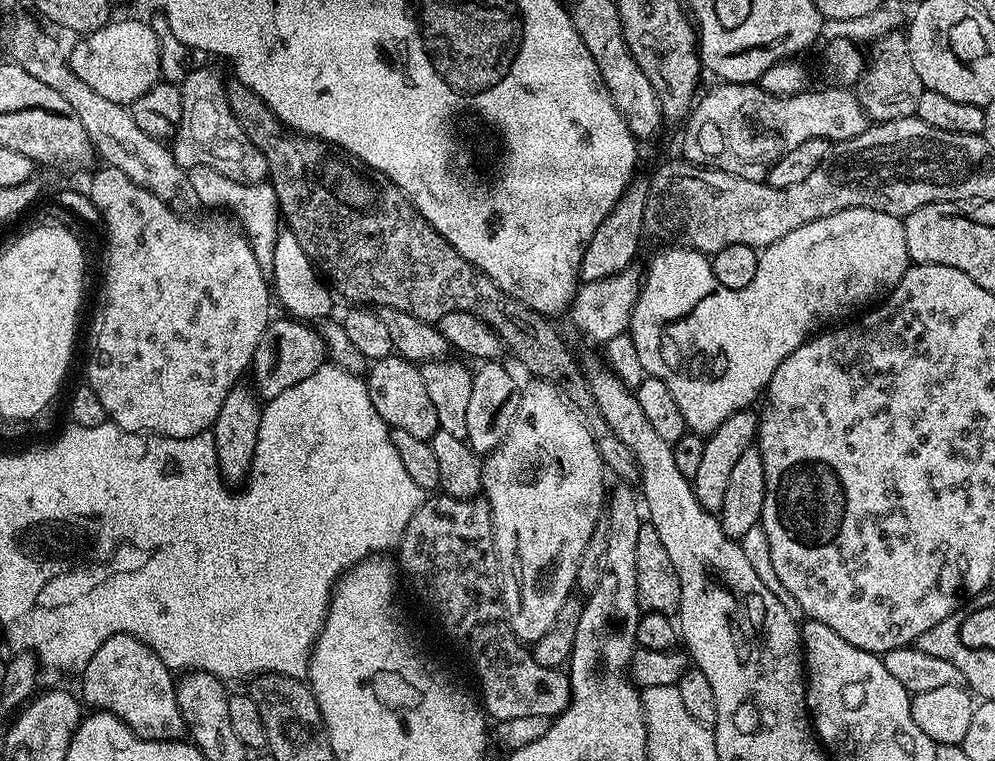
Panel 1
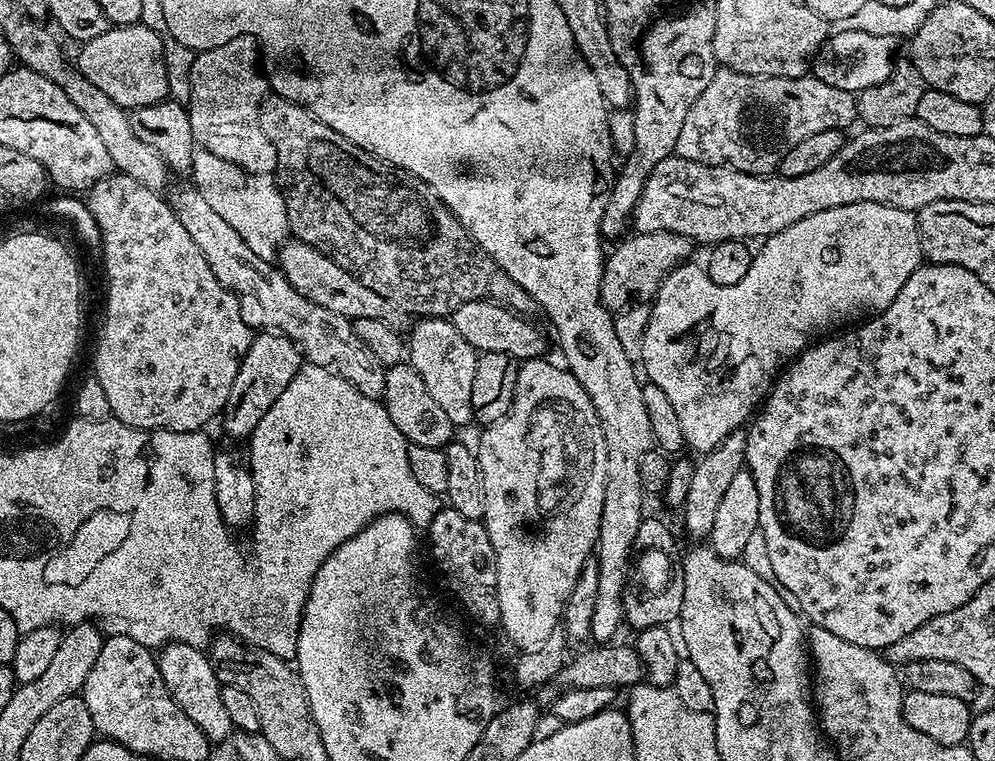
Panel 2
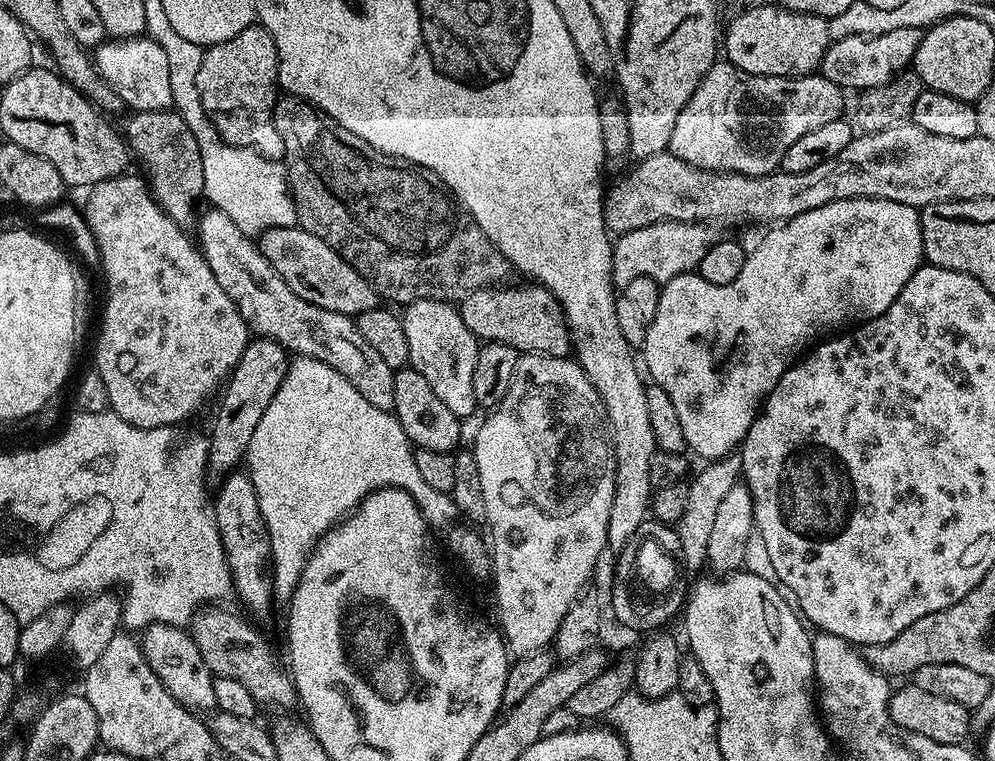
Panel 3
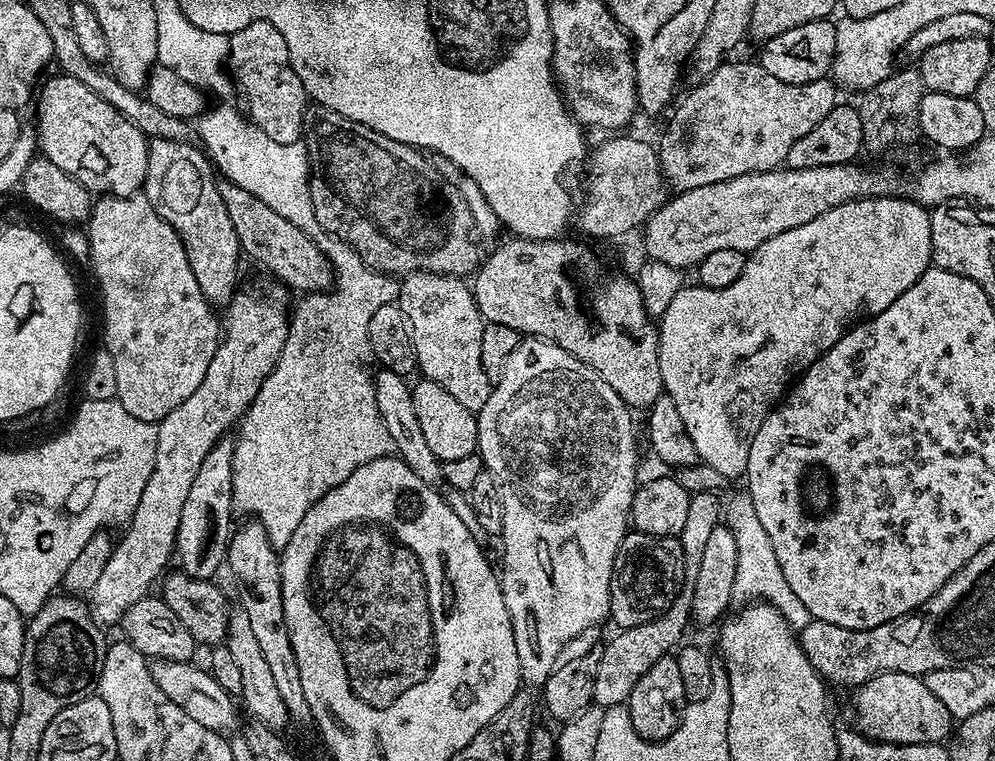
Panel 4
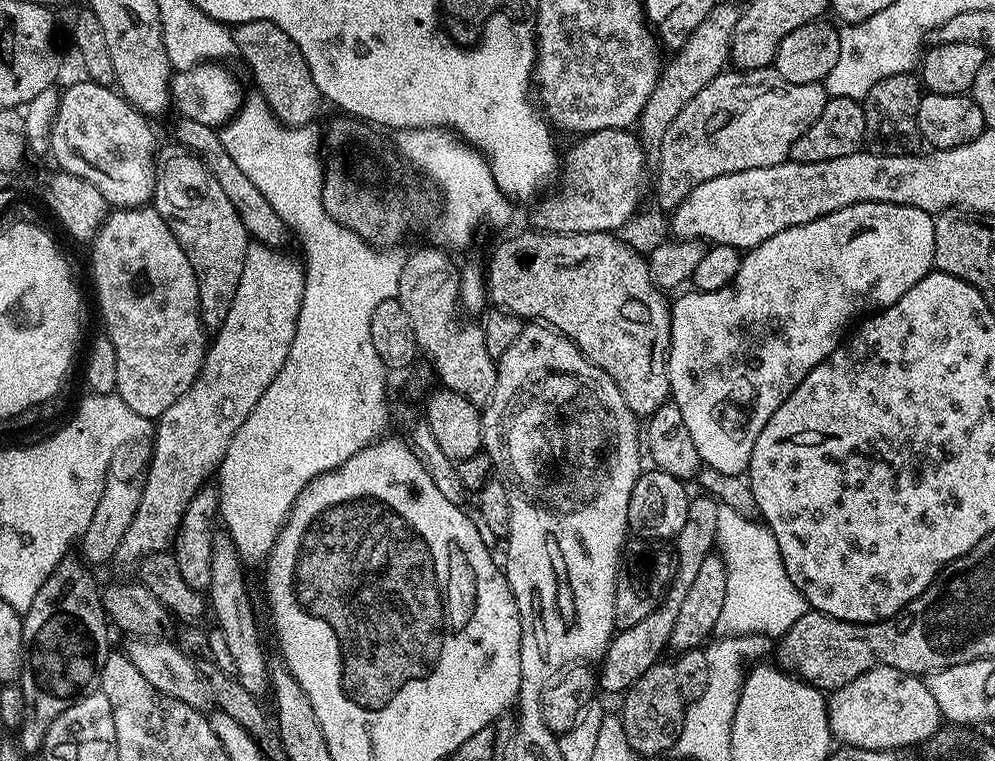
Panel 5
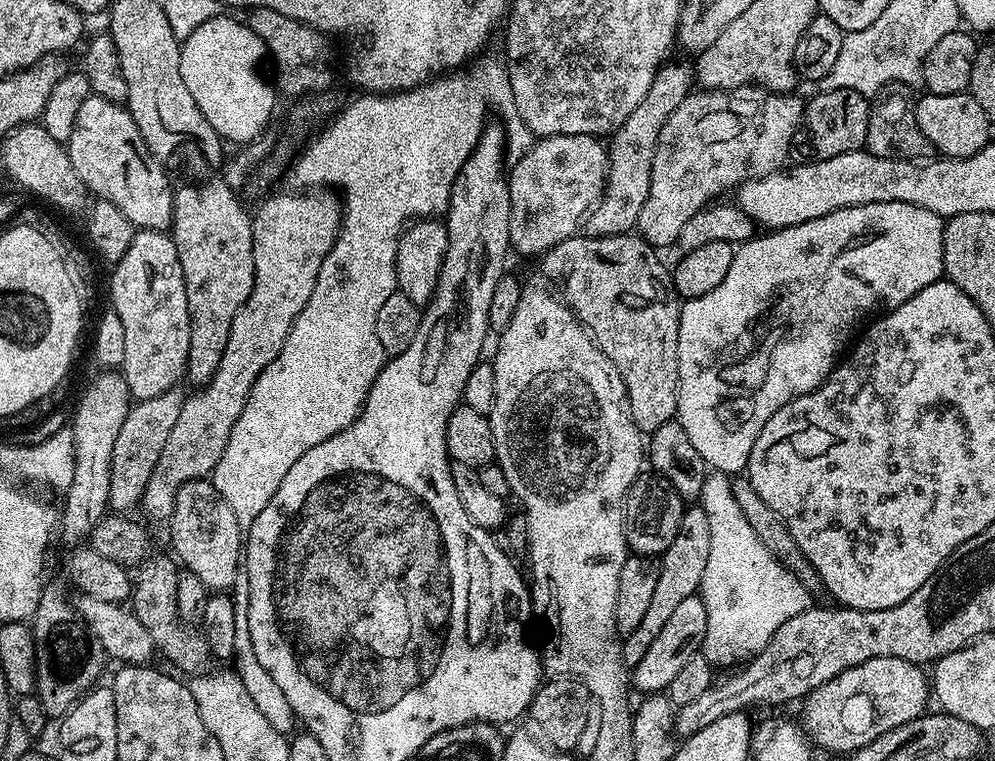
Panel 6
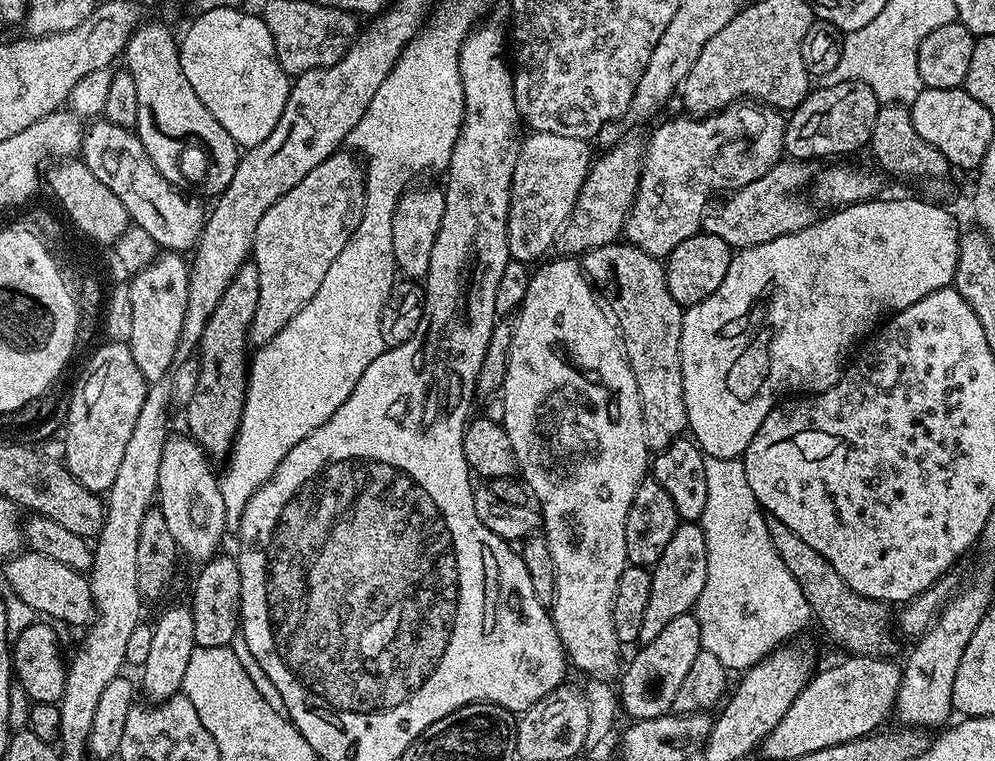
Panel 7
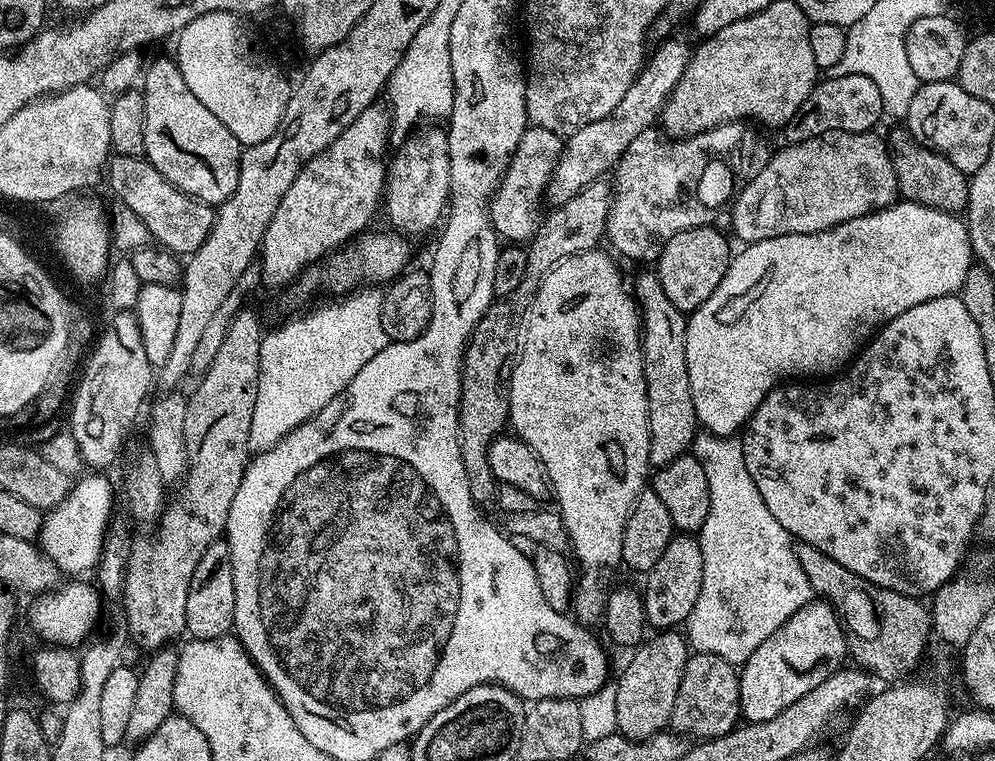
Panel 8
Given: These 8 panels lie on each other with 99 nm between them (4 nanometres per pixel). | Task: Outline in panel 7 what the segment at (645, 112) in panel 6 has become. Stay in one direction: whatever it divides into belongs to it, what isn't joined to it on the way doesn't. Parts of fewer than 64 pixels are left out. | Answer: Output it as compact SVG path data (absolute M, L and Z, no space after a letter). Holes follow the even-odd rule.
M626 134L613 146L613 148L601 151L601 156L599 153L599 155L593 159L592 166L588 169L586 182L582 182L582 190L574 202L574 210L570 214L568 221L564 224L564 229L560 231L560 235L556 237L555 247L557 249L561 248L561 250L564 251L561 253L576 258L585 252L594 250L598 246L615 244L621 239L624 231L624 223L628 221L632 203L638 194L640 175L644 169L645 147L646 140L643 135L640 137Z

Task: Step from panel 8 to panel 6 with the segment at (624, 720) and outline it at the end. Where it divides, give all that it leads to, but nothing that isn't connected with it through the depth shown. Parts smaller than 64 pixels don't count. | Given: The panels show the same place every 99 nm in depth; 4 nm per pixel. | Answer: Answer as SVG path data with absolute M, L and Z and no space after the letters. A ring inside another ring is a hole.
M699 594L683 599L681 604L672 611L672 615L662 626L658 638L650 642L650 650L642 654L642 662L634 665L630 672L630 684L640 694L660 694L674 682L678 670L690 662L690 658L700 652L700 643L706 634L706 606Z

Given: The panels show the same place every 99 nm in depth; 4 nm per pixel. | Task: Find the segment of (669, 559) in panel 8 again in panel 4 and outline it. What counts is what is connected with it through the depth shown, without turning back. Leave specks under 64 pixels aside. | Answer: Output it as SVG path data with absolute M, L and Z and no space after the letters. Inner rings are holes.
M712 490L691 493L690 510L686 513L686 522L682 525L678 537L681 552L679 555L682 557L682 583L674 602L658 618L642 626L626 628L615 633L617 636L605 646L600 661L597 659L594 664L590 697L593 705L602 709L623 705L634 690L634 686L638 686L638 678L642 678L642 674L646 674L646 670L650 670L650 666L654 666L658 658L669 655L685 639L683 636L688 628L688 619L691 621L694 616L692 603L694 602L694 582L698 582L698 569L702 567L702 557L710 539L710 533L713 532L714 526L722 522L720 500L716 495L717 493Z

